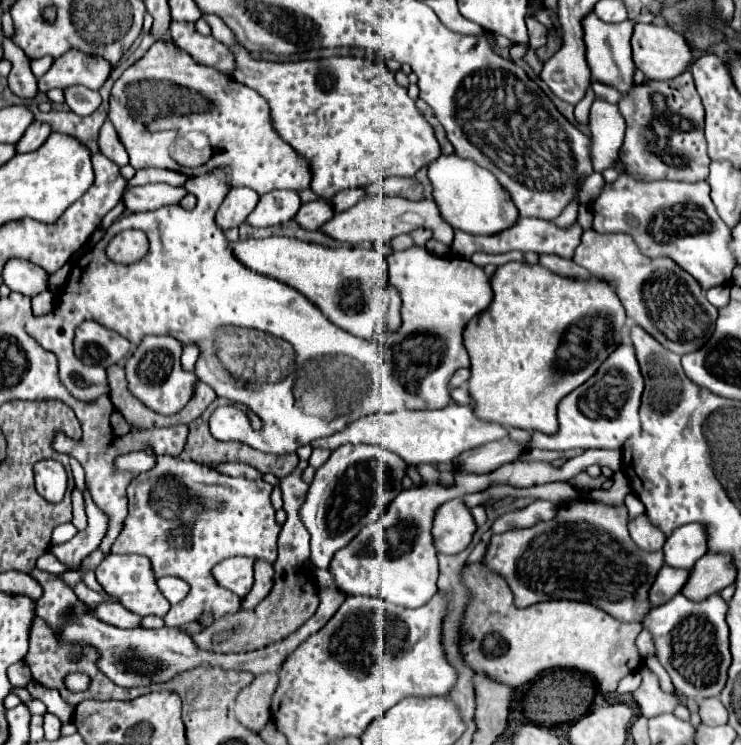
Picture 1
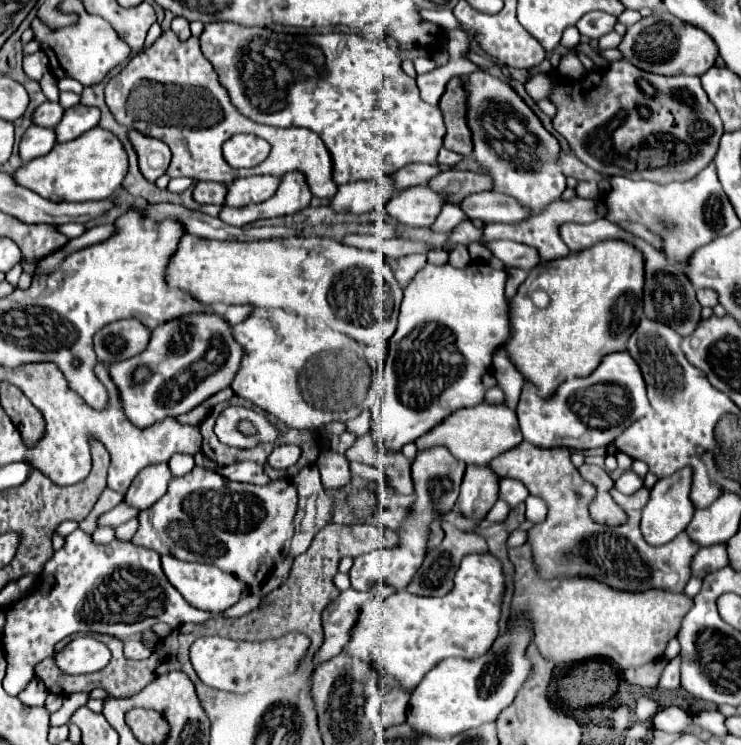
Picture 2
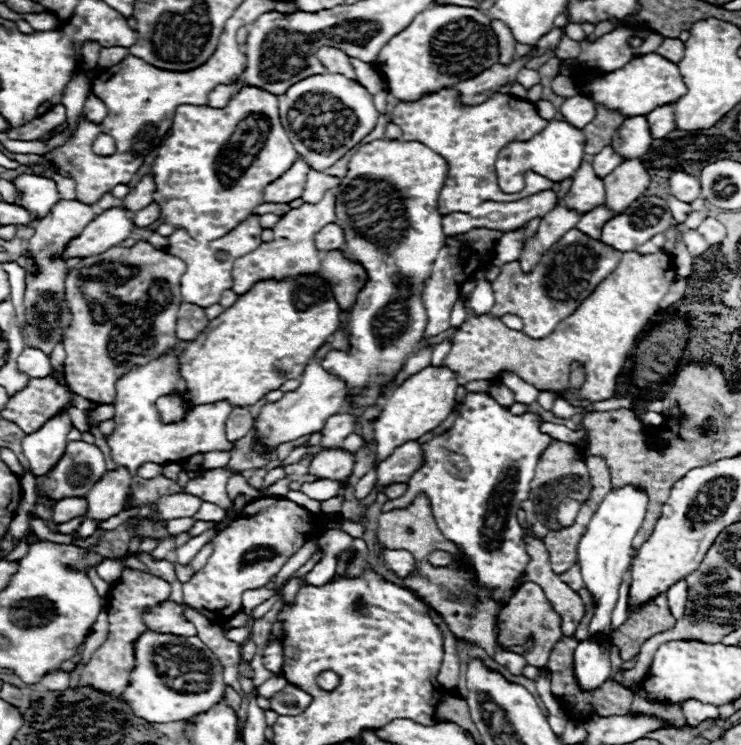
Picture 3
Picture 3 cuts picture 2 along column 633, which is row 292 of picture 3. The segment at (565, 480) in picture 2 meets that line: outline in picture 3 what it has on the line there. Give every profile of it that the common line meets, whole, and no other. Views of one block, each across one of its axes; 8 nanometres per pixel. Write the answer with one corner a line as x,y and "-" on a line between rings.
572,228
556,244
552,244
550,250
542,254
532,272
522,272
518,260
500,266
502,272
492,282
496,298
492,314
498,318
504,314
516,314
524,322
522,332
526,336
544,338
556,328
560,320
570,316
604,278
614,272
620,260
622,252

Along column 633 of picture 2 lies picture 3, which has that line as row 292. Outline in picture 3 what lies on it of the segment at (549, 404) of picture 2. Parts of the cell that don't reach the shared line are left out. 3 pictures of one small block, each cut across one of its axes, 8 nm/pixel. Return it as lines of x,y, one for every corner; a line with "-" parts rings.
374,140
362,146
352,160
348,162
348,172
338,186
338,206
336,224
344,230
344,256
352,262
362,264
366,270
366,284
356,296
356,304
348,312
348,322
344,326
348,338
348,350
330,350
322,360
322,368
346,382
348,396
346,404
352,408
376,406
382,396
390,392
386,386
402,370
408,356
412,356
418,344
424,338
428,324
426,308
422,304
422,290
430,278
430,266
436,260
436,254
446,242
442,232
442,214
438,212
438,194
444,186
448,174
446,160
434,150
426,148
420,142
398,142
398,140

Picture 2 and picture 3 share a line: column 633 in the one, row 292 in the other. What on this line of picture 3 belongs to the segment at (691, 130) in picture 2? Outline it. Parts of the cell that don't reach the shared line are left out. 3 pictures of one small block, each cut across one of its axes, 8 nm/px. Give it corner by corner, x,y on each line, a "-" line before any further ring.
136,242
132,248
110,248
108,252
104,252
102,256
90,256
88,260
80,260
66,276
66,284
64,284
64,300
72,312
72,322
70,322
70,328
66,328
66,334
64,334
64,348
66,348
66,360
64,360
64,378
68,382
68,386
82,398
86,400
92,400
96,404
106,404
106,402
114,402
116,398
116,388
114,388
114,382
126,374
132,366
142,366
142,364
148,364
150,360
158,358
168,346
174,346
178,342
176,338
176,312
180,308
180,276
186,272
186,264
164,252
164,250
158,250
154,248
152,244
148,242

